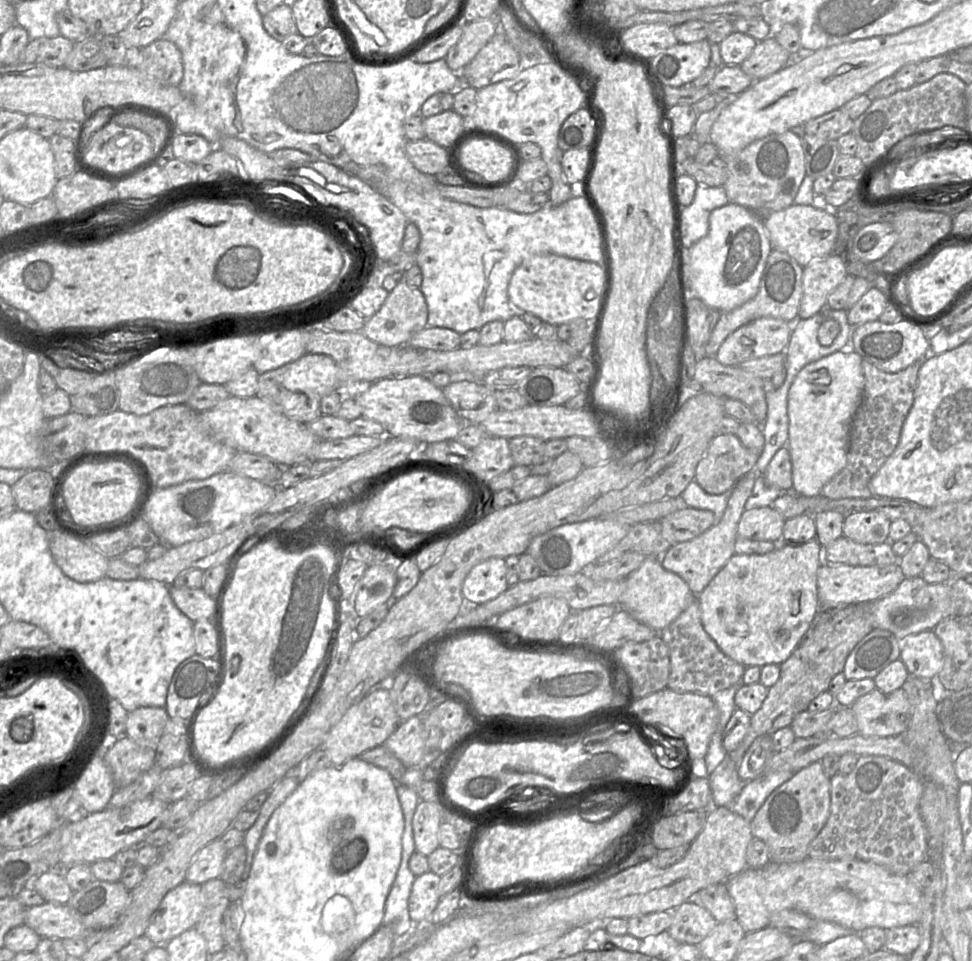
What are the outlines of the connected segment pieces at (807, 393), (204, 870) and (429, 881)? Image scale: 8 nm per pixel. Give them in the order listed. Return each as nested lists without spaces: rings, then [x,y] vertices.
[[[855,351],[834,352],[803,367],[789,389],[787,448],[792,464],[792,492],[797,495],[821,495],[824,485],[847,464],[851,425],[865,385],[862,360]]]
[[[220,839],[204,846],[195,856],[186,872],[186,881],[203,885],[211,879],[220,878],[228,851]]]
[[[430,870],[415,877],[408,900],[408,913],[414,925],[429,921],[440,900],[439,883],[440,876]]]

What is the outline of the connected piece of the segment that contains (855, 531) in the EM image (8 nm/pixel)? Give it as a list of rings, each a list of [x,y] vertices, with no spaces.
[[[854,512],[845,515],[843,536],[859,544],[889,541],[891,521],[877,512]]]

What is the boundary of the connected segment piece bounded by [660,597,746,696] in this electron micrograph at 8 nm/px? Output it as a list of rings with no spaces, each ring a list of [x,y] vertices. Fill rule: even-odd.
[[[696,597],[660,632],[660,636],[670,652],[667,688],[675,692],[713,696],[719,691],[741,683],[746,667],[726,656],[705,631],[701,620],[701,608]]]

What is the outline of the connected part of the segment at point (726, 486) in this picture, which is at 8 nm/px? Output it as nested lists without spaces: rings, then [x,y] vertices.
[[[718,434],[711,441],[706,453],[697,465],[696,482],[712,495],[720,495],[733,489],[736,483],[749,471],[755,470],[759,455],[748,450],[736,434]]]

